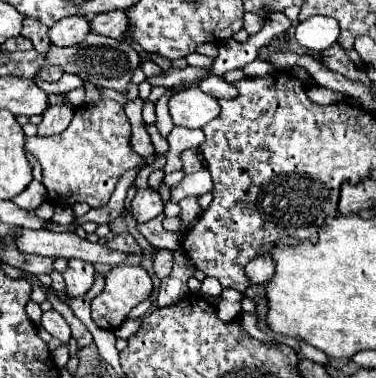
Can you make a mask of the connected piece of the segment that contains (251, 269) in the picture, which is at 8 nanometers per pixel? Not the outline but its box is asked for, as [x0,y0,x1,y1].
[245,250,275,284]

